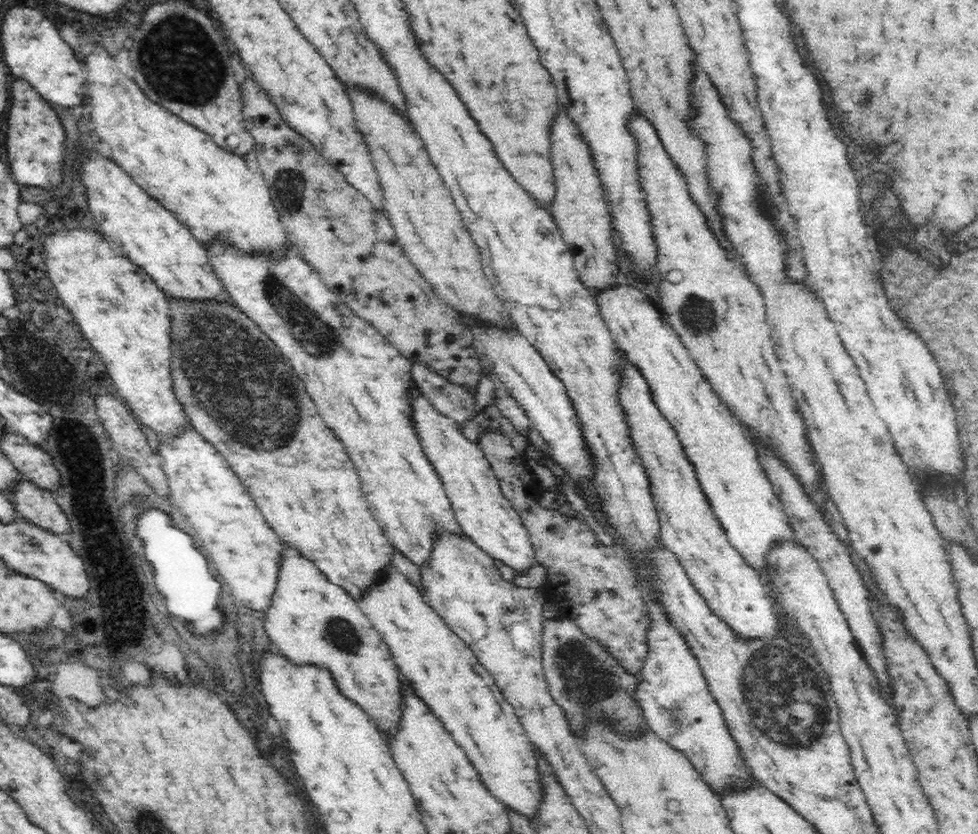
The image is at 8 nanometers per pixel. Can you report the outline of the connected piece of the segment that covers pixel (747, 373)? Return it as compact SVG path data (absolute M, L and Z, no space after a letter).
M634 112L626 122L626 130L630 132L630 138L634 138L635 182L642 191L646 214L650 215L661 311L678 336L682 336L682 342L694 360L698 360L698 366L706 372L705 377L731 412L738 416L742 424L758 430L765 444L779 450L793 472L809 488L809 494L822 505L820 493L814 489L818 466L812 465L814 454L809 441L806 441L807 431L800 409L792 398L789 380L786 380L772 348L762 294L744 276L744 272L736 268L738 264L736 260L730 260L730 252L720 246L701 205L688 192L688 182L680 164L664 148L652 122L640 112Z

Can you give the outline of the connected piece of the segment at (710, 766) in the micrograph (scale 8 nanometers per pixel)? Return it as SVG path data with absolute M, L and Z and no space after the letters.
M641 582L639 585L646 595L649 615L653 617L653 630L649 632L649 655L643 673L630 692L640 715L663 741L684 752L693 761L698 772L702 773L716 793L731 782L752 778L737 744L726 730L722 711L710 695L706 679L694 655L688 650L686 641L666 622L658 606L651 602L646 587Z

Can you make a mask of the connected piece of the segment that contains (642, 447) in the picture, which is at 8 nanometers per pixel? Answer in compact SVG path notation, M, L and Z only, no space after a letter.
M621 349L615 350L615 374L618 375L618 408L622 411L622 420L627 424L627 436L630 436L630 448L634 451L634 458L638 459L644 475L646 475L647 490L650 491L650 500L654 503L654 512L658 517L658 538L672 552L676 552L681 563L689 573L690 580L696 585L701 595L709 601L709 605L718 616L722 617L736 632L744 637L776 636L780 632L778 614L775 612L769 592L763 582L761 572L738 552L738 549L729 541L729 536L721 521L714 512L709 497L702 488L697 477L697 470L693 461L689 459L678 436L678 430L669 421L664 412L658 410L653 399L649 380L641 373L641 369Z

